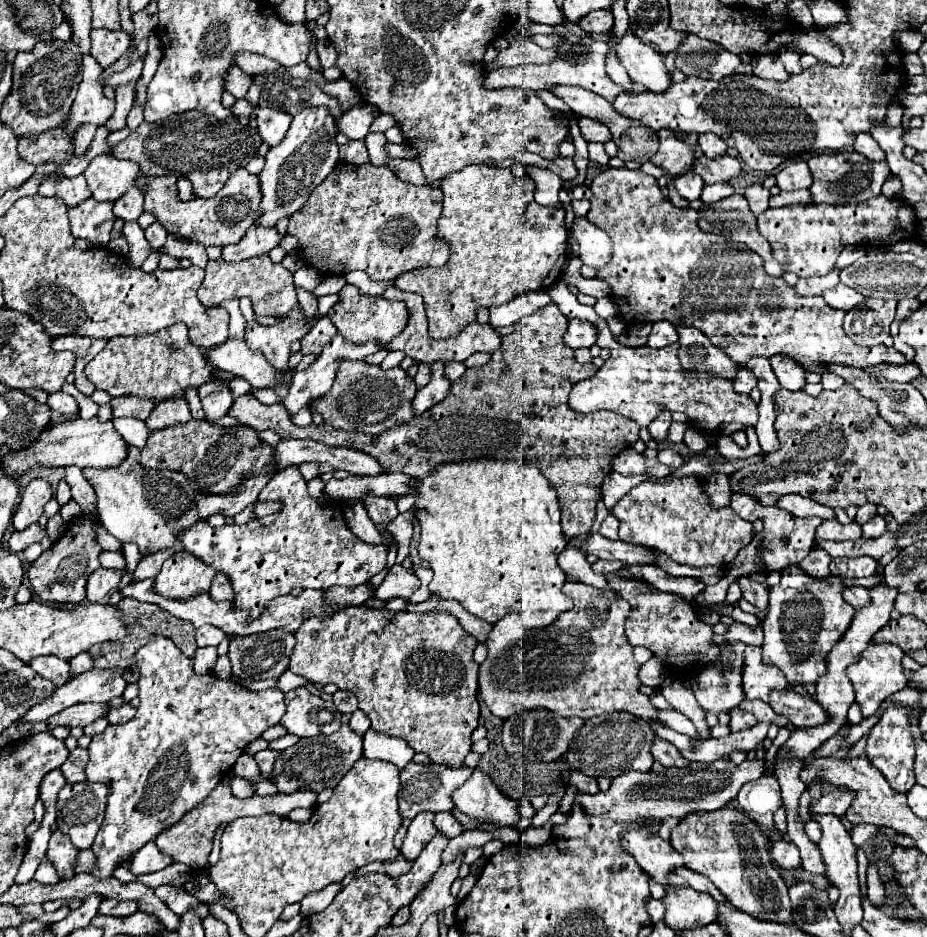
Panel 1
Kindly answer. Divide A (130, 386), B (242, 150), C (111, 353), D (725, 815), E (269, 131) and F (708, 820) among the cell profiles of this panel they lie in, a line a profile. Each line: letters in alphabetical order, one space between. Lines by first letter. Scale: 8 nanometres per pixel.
A C
B
D F
E

